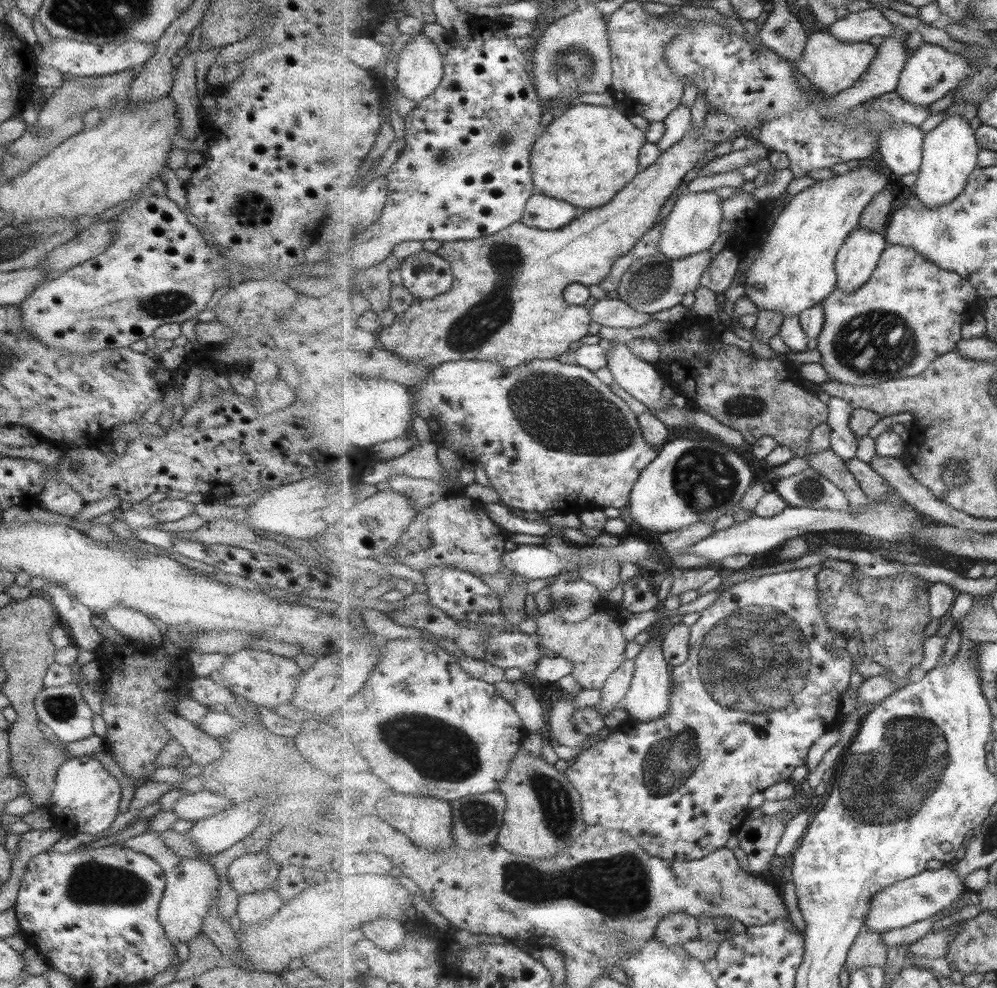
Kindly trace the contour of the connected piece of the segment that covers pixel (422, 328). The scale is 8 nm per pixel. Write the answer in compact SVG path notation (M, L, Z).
M709 111L704 128L696 127L686 134L676 146L667 150L656 164L642 169L632 186L622 190L616 202L610 205L583 210L580 217L566 228L546 230L518 222L510 228L488 237L443 243L438 253L453 264L455 277L451 291L439 294L436 299L416 299L404 313L397 313L394 323L382 329L372 339L381 347L391 350L414 364L438 367L445 362L482 360L499 362L506 368L516 368L533 360L560 358L572 344L590 334L594 319L592 307L571 307L565 297L565 290L574 283L586 286L602 284L612 272L619 258L633 251L638 242L656 226L656 220L664 204L680 188L684 176L692 172L708 154L722 142L732 140L734 134L748 134L740 119L728 113Z

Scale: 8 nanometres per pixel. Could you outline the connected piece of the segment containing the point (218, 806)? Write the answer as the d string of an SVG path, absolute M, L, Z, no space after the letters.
M208 789L186 793L174 804L174 812L180 819L198 821L216 816L231 806L229 798Z

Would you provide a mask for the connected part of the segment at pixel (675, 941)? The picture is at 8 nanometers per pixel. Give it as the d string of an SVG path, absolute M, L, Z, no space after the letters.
M684 912L669 915L660 924L657 936L668 947L686 946L691 941L700 939L700 919Z

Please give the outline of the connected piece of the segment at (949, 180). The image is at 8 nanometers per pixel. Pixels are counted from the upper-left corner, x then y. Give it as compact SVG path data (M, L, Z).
M956 115L943 121L926 134L923 169L918 175L912 195L932 210L952 205L967 190L975 170L979 169L981 151L977 130L972 128L968 119Z

